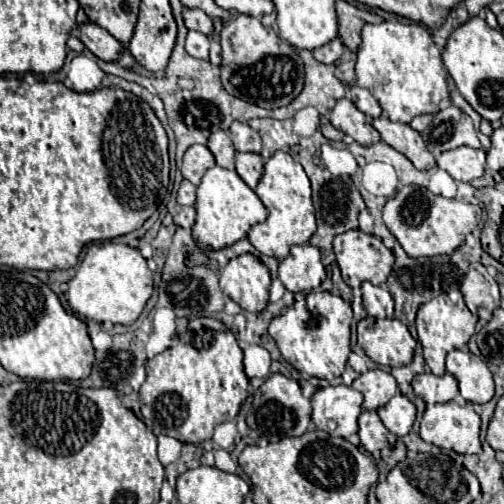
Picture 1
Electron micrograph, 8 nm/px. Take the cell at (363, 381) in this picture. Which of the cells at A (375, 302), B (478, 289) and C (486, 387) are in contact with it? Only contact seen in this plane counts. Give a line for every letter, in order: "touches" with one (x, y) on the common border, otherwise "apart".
A: apart
B: apart
C: apart

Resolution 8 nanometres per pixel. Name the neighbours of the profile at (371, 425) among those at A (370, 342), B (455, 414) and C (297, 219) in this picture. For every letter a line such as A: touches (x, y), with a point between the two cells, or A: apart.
A: apart
B: apart
C: apart

